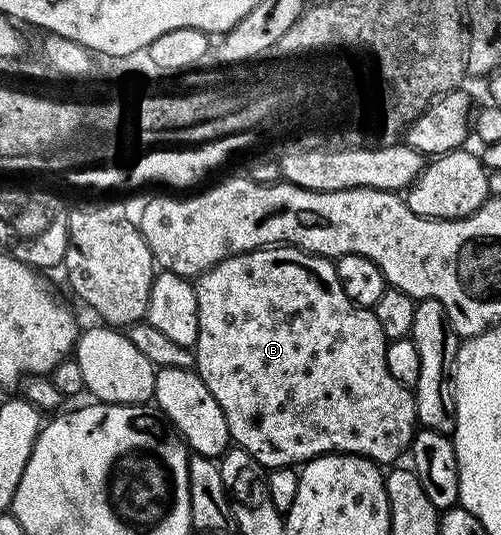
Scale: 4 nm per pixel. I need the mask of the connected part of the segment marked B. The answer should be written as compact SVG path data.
M269 246L266 248L256 248L252 252L243 252L237 256L226 258L222 262L218 262L213 268L207 268L195 277L194 287L196 290L196 301L198 302L198 338L194 345L196 354L195 372L200 375L206 382L206 390L210 390L210 394L214 394L214 402L218 402L218 406L222 406L222 414L226 414L226 426L228 427L228 435L231 443L237 448L246 450L246 454L254 457L259 464L266 470L273 468L291 468L293 466L303 465L309 460L313 460L315 456L326 456L329 454L343 454L345 456L365 456L367 460L371 460L373 464L381 466L392 466L397 463L396 460L400 455L407 453L412 447L412 437L418 431L418 421L416 419L416 397L413 389L404 388L402 382L398 382L398 378L394 378L394 374L390 374L390 370L386 366L386 350L389 346L389 339L384 335L382 326L378 326L378 318L375 311L370 308L363 308L357 304L353 304L351 300L346 298L346 290L342 290L342 282L338 282L338 274L336 273L335 263L326 256L314 256L310 252L304 252L301 248L293 248L291 246Z

